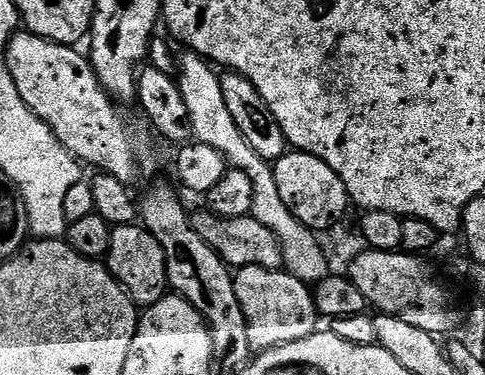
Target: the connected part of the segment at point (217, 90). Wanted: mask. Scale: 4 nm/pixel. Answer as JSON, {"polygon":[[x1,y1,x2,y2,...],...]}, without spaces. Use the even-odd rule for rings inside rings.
{"polygon":[[185,52,185,55,179,58,179,69,175,77,185,105,188,133,196,141,215,148,215,152,222,154,232,169,243,170,250,177,253,195,249,214,259,224,263,224,263,228,269,228,277,243,281,245,285,261,284,270,306,284,316,284,329,277,331,273,329,258,325,255,320,240,313,235,316,233,310,227,304,226,287,208,287,204,283,204,279,188,275,188,272,165,262,160,255,152,255,148,251,148,251,144,247,144,247,140,243,140,243,134,235,128,235,122,231,120,227,106,223,104,218,71,200,54]]}

